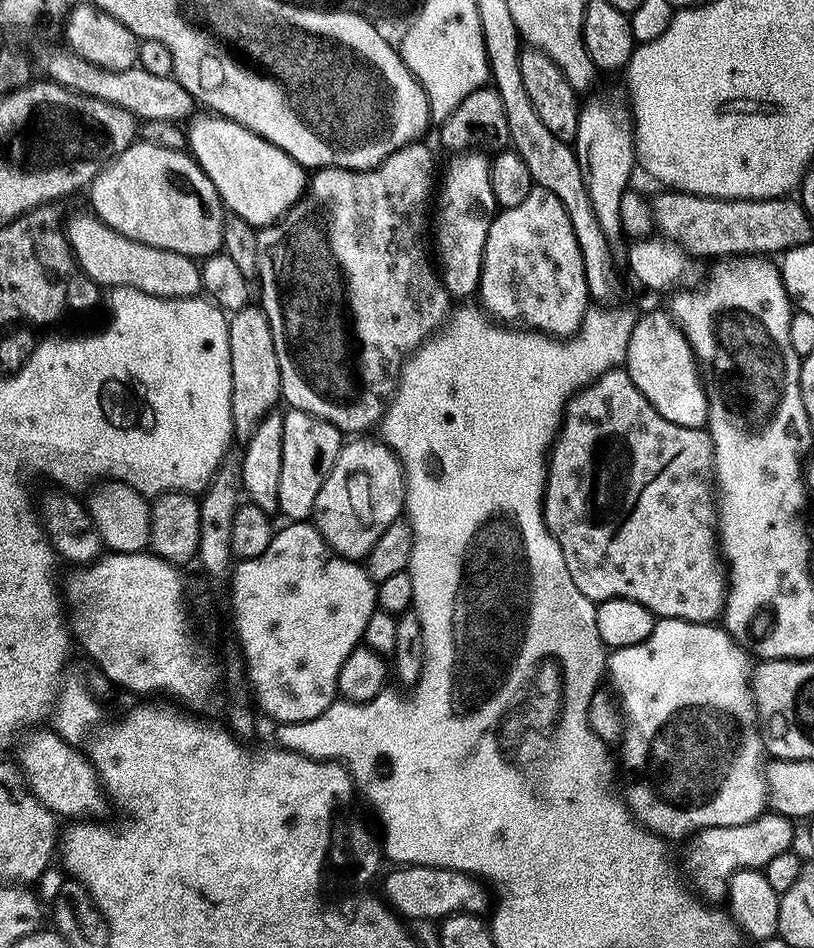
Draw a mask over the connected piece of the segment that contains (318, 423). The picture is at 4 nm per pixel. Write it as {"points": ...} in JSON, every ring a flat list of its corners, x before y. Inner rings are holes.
{"points":[[288,410,283,413,284,425,282,426,282,470,278,478,278,502,280,512,288,515,292,522,304,522,311,517,314,502,318,498,318,490,322,490,322,482,330,474,334,462,338,458,342,447,342,434,332,424,314,418,305,412]]}

